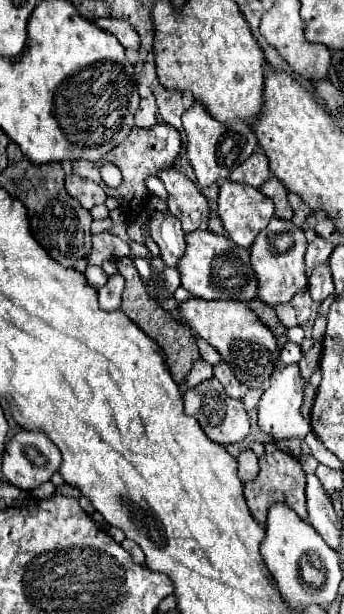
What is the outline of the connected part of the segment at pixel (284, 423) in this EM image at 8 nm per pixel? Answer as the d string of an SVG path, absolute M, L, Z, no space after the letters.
M285 365L285 367L275 369L275 373L271 375L271 381L269 381L269 389L263 393L263 397L257 405L259 427L265 433L273 435L277 441L287 441L291 437L305 437L311 431L311 425L299 413L299 407L303 401L303 389L305 389L305 381L303 381L297 365Z

